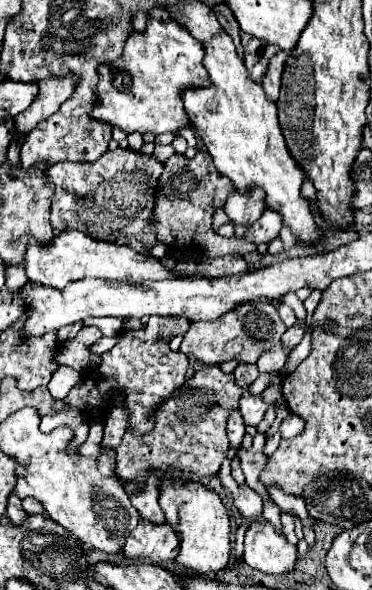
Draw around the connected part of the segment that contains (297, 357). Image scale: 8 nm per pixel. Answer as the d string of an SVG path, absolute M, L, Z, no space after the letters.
M310 324L308 331L305 333L302 341L289 354L289 358L283 367L283 372L289 374L309 355L311 351L311 333L316 327L315 324Z

